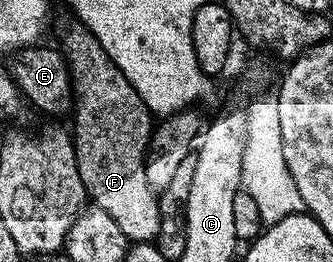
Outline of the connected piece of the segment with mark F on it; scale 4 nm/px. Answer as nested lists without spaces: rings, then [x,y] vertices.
[[[72,21],[65,27],[65,36],[60,46],[69,62],[69,72],[73,78],[73,109],[71,120],[71,138],[75,157],[79,165],[79,177],[85,186],[86,196],[92,206],[103,209],[123,229],[130,244],[153,243],[159,233],[161,205],[153,187],[149,184],[145,172],[145,156],[149,153],[149,144],[153,137],[155,116],[143,101],[140,91],[133,88],[133,83],[111,61],[107,49],[99,45],[94,35],[80,21]]]

